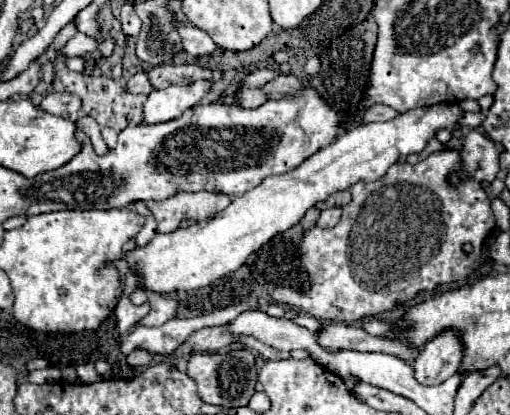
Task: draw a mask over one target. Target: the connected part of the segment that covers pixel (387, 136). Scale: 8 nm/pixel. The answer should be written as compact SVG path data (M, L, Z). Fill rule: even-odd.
M431 105L407 111L385 123L365 123L351 131L337 135L337 139L319 149L299 167L283 175L271 175L255 189L233 197L231 205L213 217L207 217L191 227L179 227L171 233L157 233L145 247L135 247L123 257L111 261L121 275L123 295L139 287L153 293L193 291L201 289L223 275L239 269L247 257L273 239L277 233L287 231L311 209L315 203L327 199L331 193L349 189L355 181L377 181L383 173L409 153L419 153L435 131L459 125L463 111L459 105Z

